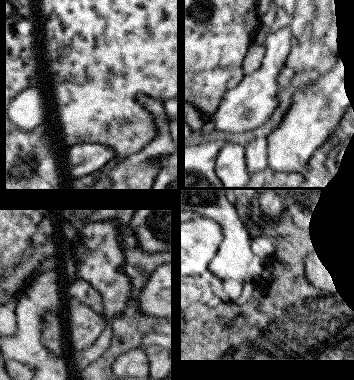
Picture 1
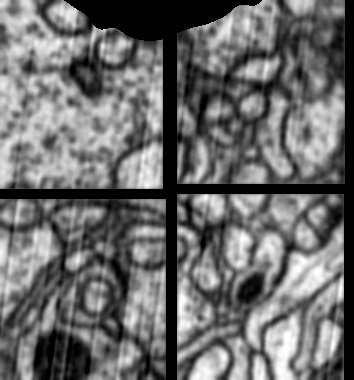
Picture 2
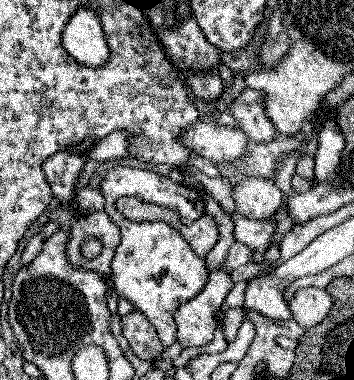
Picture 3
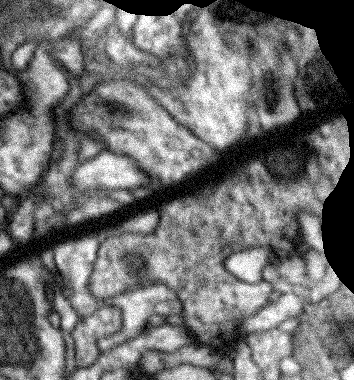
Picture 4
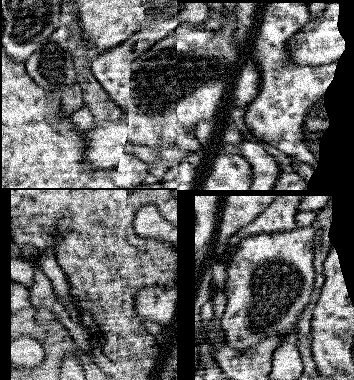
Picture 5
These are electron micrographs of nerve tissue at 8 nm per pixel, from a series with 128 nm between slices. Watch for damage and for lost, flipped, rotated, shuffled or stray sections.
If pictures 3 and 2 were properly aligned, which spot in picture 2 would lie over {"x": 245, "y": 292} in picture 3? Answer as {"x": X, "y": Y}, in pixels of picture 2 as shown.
{"x": 255, "y": 327}

